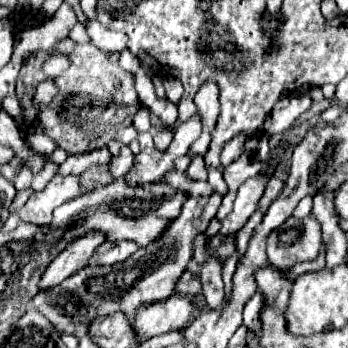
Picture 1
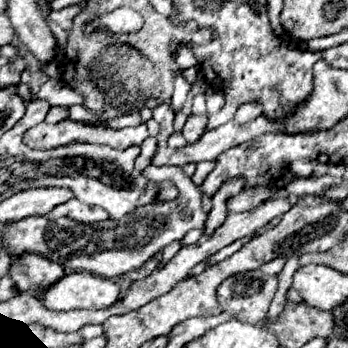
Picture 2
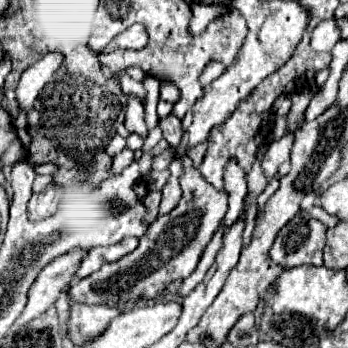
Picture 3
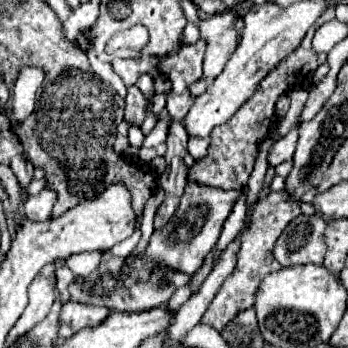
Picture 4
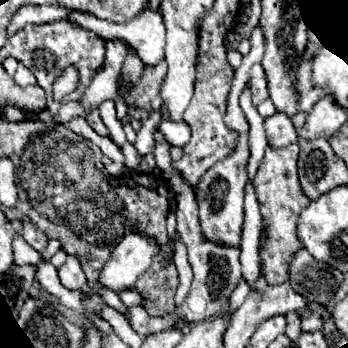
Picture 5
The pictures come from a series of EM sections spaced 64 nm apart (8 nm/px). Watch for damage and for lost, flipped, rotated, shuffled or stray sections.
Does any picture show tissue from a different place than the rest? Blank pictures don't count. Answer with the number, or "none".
none

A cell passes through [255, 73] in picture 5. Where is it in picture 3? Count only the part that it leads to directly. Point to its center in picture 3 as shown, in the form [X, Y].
[278, 153]

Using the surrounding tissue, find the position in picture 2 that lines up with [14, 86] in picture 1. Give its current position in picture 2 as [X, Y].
[78, 19]

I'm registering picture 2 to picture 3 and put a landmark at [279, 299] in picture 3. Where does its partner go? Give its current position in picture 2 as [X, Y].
[204, 334]

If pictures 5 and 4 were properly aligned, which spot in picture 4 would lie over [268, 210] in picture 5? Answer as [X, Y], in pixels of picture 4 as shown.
[237, 252]

